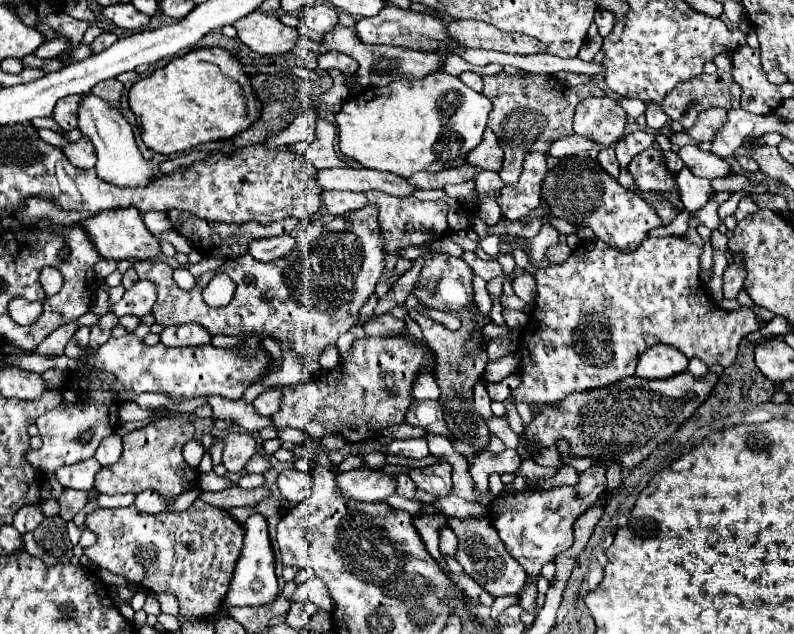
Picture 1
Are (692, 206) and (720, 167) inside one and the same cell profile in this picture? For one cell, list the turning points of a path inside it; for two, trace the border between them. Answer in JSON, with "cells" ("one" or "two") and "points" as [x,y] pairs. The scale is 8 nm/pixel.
{"cells":"two","points":[[684,165],[686,165],[690,169],[690,172],[692,172],[694,176],[697,176],[702,180],[710,181]]}

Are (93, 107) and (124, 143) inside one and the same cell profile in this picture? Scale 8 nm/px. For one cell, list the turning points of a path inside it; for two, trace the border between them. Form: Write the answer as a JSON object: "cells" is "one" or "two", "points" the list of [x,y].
{"cells":"one","points":[[106,127]]}

